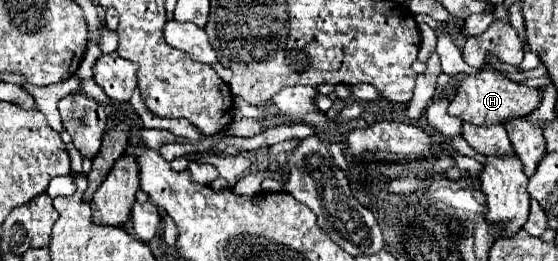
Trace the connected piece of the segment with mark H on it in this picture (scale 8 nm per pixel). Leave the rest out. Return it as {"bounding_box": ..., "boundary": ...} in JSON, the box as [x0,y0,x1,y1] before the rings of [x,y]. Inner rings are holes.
{"bounding_box":[448,64,540,126],"boundary":[[[486,64],[476,74],[462,80],[456,96],[450,102],[448,112],[450,112],[450,116],[458,116],[464,122],[486,126],[486,124],[494,124],[494,122],[504,122],[506,118],[514,118],[514,116],[528,116],[530,112],[534,112],[538,108],[538,100],[540,100],[540,96],[536,92],[536,88],[518,84],[518,82],[506,78],[500,70]]]}

